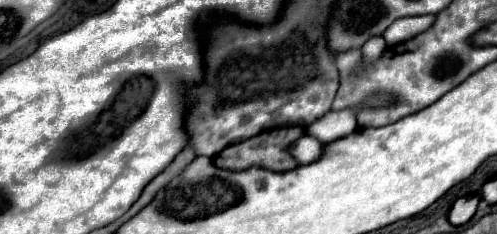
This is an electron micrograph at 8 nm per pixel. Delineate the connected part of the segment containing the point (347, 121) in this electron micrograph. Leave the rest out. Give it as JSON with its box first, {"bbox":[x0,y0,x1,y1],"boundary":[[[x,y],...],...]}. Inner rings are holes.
{"bbox":[306,109,356,143],"boundary":[[[350,109],[346,111],[330,111],[328,117],[320,117],[318,121],[314,121],[314,125],[306,127],[308,135],[314,135],[318,141],[332,143],[334,139],[346,137],[348,133],[356,131],[356,121],[354,121],[354,113],[350,113]]]}

